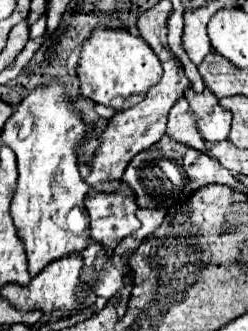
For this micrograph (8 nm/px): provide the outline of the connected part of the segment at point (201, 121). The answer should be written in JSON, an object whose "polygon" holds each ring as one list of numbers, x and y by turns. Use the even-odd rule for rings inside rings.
{"polygon":[[189,88,185,92,185,98,189,100,189,106,197,116,197,128,207,142,215,144,229,136,231,114,225,108,219,108,219,102,209,88,205,88,201,94]]}

